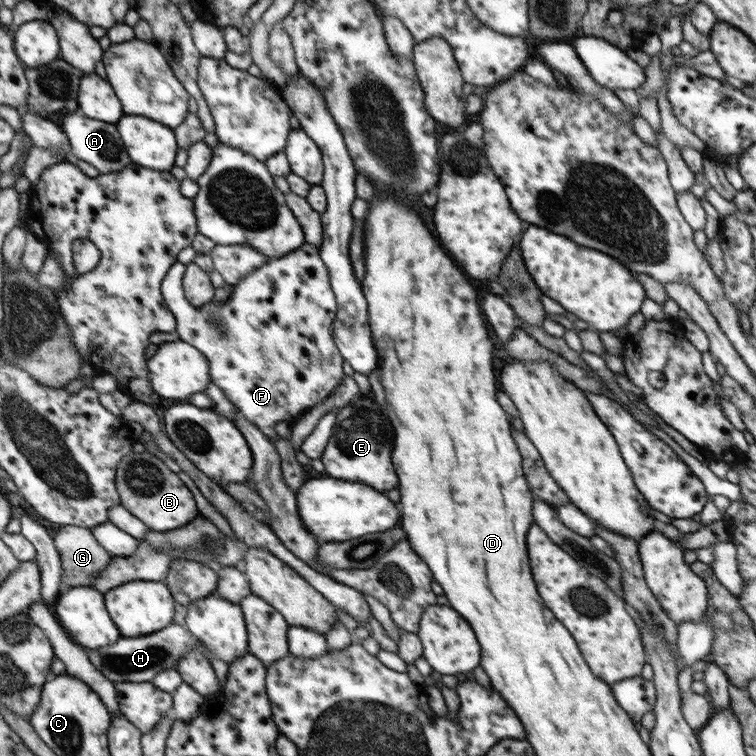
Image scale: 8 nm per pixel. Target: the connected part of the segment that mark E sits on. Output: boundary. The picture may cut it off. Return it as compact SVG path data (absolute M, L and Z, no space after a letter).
M358 394L352 402L337 412L333 436L330 437L321 456L325 476L337 480L350 480L372 486L374 491L386 492L398 486L398 476L394 474L392 451L395 430L387 412L379 406L374 394Z

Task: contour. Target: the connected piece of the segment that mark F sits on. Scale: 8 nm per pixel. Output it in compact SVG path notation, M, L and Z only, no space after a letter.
M305 242L282 258L270 259L234 285L228 301L211 301L200 308L190 304L185 297L182 282L185 270L186 265L176 261L161 283L161 295L175 316L180 339L197 348L208 359L211 381L248 422L274 443L279 438L275 431L277 422L287 421L292 425L308 409L328 398L345 375L342 371L345 360L333 339L337 300L319 247Z

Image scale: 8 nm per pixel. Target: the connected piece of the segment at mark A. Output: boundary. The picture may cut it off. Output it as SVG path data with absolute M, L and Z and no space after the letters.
M78 111L70 112L64 117L61 129L69 139L72 158L79 158L84 162L88 162L88 164L92 164L100 173L118 172L132 162L132 158L125 149L121 134L115 124L91 119Z

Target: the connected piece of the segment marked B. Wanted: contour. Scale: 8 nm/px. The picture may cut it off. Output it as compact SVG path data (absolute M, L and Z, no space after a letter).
M145 452L128 453L117 468L115 482L120 490L121 506L138 520L146 524L150 531L163 533L184 527L199 515L198 506L192 492L180 480L161 457Z

